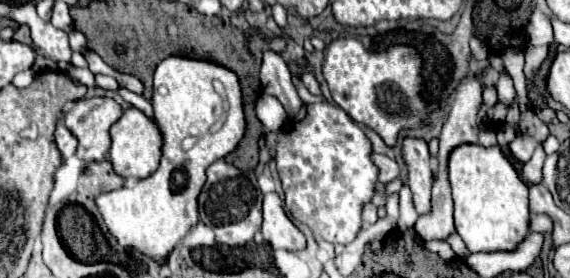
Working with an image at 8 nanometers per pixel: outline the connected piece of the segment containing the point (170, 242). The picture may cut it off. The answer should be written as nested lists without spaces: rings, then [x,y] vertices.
[[[171,55],[163,59],[155,69],[151,105],[155,111],[155,121],[163,133],[163,155],[157,171],[141,181],[127,181],[121,189],[103,193],[95,201],[107,223],[109,233],[119,241],[123,249],[141,251],[153,259],[163,259],[185,237],[189,227],[199,221],[197,195],[205,184],[205,169],[213,161],[225,159],[225,155],[237,149],[239,141],[245,135],[247,121],[243,111],[241,83],[235,71],[205,59],[189,59],[179,55]]]

